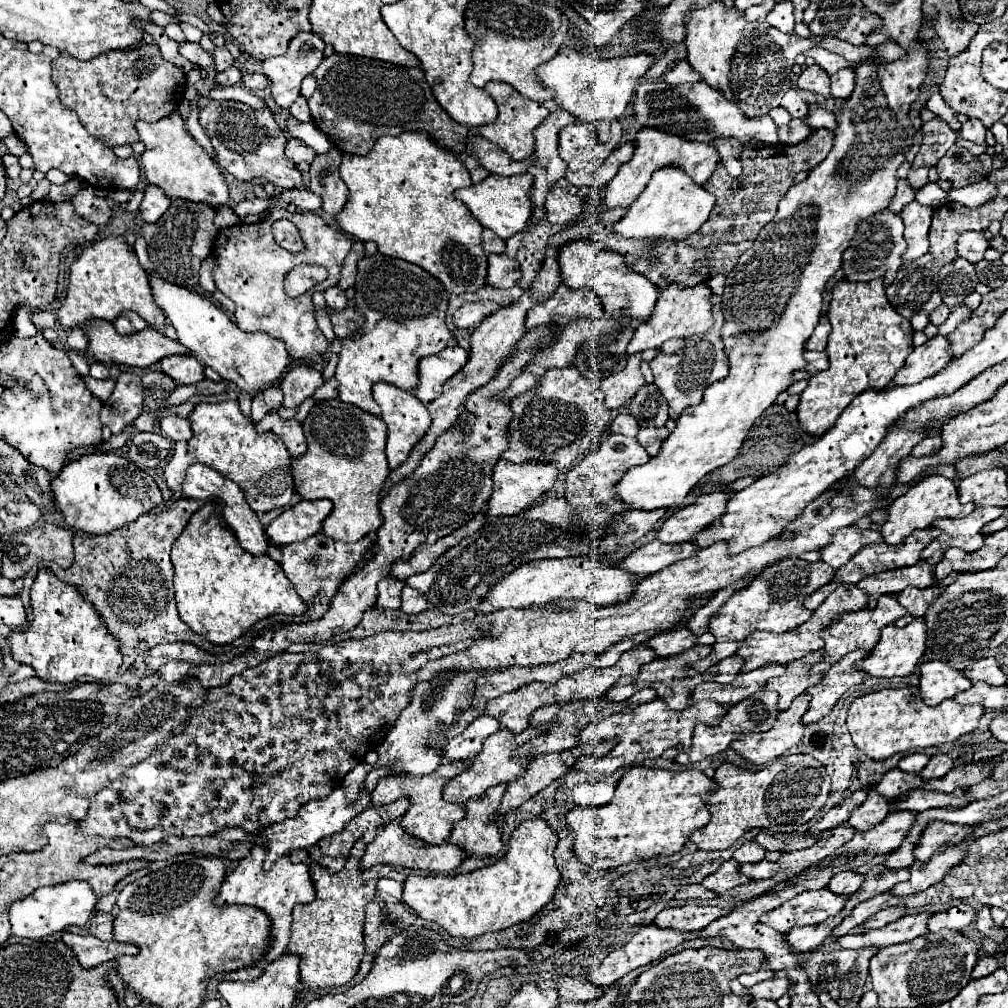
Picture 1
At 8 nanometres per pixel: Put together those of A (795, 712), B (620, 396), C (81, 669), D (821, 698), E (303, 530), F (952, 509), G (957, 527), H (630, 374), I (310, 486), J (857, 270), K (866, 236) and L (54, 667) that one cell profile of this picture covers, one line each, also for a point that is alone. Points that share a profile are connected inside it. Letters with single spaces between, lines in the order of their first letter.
A
B H
C L
D
E
F
G
I
J K

